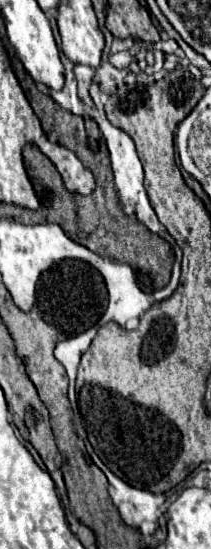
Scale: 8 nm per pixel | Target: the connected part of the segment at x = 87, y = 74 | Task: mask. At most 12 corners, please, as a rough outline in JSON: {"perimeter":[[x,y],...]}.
{"perimeter":[[75,66],[81,100],[89,100],[95,68]]}

